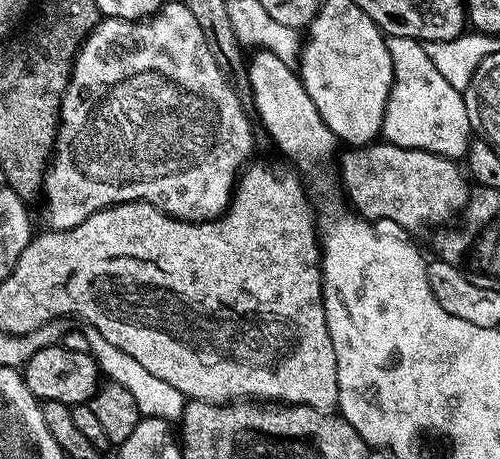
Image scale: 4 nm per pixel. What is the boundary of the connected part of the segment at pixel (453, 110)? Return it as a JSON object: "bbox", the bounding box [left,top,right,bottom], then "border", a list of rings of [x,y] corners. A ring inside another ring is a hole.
{"bbox":[382,38,473,160],"border":[[[387,38],[389,56],[393,62],[393,84],[387,97],[387,107],[383,117],[382,137],[395,146],[401,148],[417,148],[425,152],[440,154],[452,160],[459,160],[466,155],[467,146],[473,141],[473,131],[469,112],[465,108],[465,100],[462,93],[437,72],[433,60],[425,56],[425,48],[422,42],[414,38]]]}

